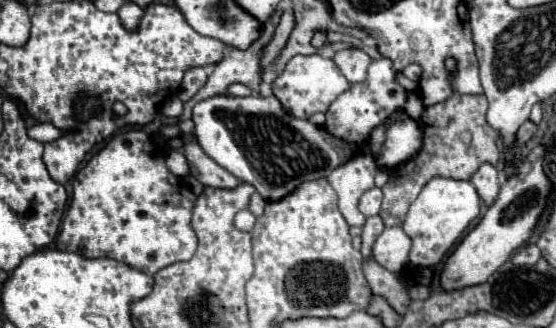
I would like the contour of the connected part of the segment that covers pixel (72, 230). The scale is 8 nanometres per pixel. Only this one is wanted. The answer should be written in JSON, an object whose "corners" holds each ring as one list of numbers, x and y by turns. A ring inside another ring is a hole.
{"corners":[[141,129,117,133,75,175,73,199,63,219,57,247,83,257,111,257,155,275,159,269,187,261,197,249,191,229,193,191,165,167,165,153]]}

